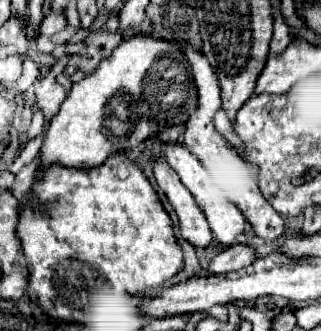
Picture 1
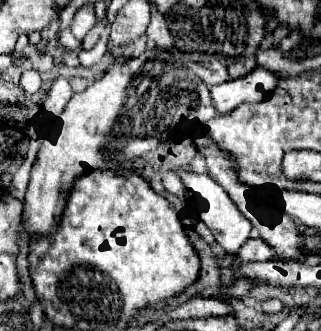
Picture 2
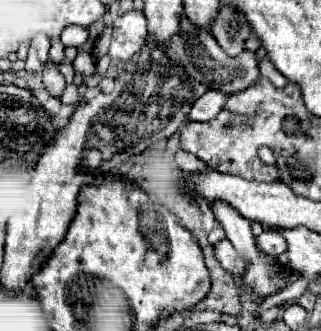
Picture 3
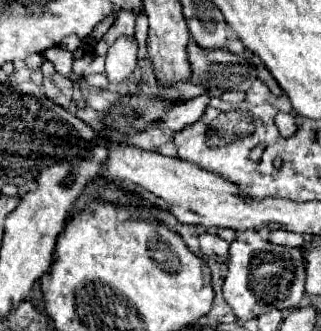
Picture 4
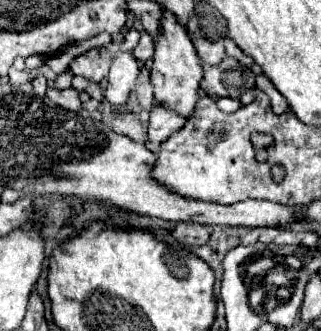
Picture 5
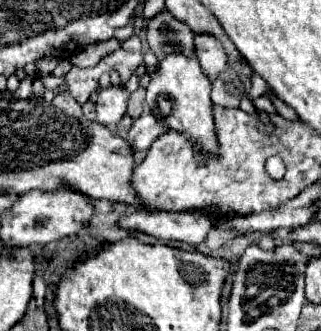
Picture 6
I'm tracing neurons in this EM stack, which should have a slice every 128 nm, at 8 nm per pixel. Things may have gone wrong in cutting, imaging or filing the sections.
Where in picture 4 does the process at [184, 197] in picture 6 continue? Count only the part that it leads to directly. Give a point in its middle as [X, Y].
[222, 141]

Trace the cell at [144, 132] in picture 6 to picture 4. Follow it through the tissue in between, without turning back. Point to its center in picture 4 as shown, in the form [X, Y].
[182, 116]

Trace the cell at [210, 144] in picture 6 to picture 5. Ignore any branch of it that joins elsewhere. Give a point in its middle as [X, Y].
[176, 73]

